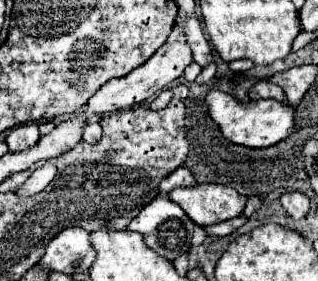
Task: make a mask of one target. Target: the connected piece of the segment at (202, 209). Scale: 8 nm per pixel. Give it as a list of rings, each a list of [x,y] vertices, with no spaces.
[[[226,185],[176,187],[168,193],[168,197],[178,203],[196,225],[202,227],[242,215],[246,205],[246,197]]]

